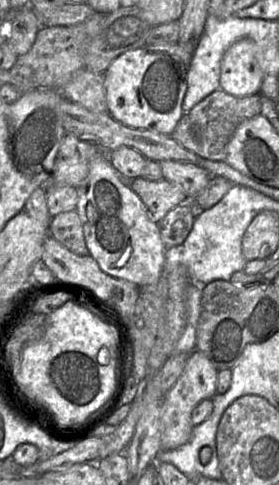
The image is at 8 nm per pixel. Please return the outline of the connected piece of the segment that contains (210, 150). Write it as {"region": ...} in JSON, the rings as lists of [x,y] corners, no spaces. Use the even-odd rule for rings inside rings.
{"region":[[[220,88],[183,113],[172,136],[186,149],[196,155],[212,160],[225,161],[227,145],[237,127],[244,121],[261,113],[260,94],[237,97]]]}

